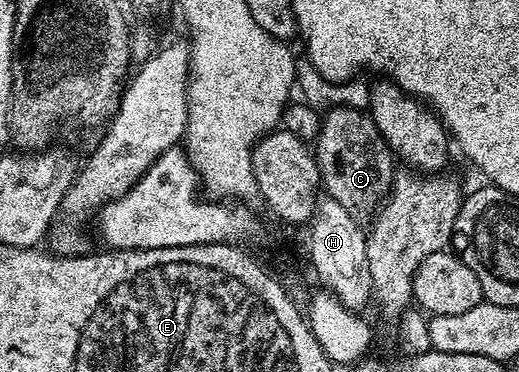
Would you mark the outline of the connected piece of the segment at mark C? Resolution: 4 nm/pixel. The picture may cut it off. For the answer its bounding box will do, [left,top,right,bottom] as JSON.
[315,106,394,216]

